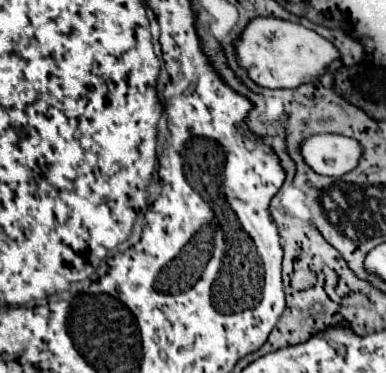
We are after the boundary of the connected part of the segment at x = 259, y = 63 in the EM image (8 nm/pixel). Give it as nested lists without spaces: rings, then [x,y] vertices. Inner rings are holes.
[[[277,18],[251,20],[235,40],[235,54],[237,64],[245,68],[247,76],[261,88],[297,88],[303,82],[315,80],[335,58],[339,58],[339,52],[335,52],[335,46],[329,40],[323,40],[301,24]]]

